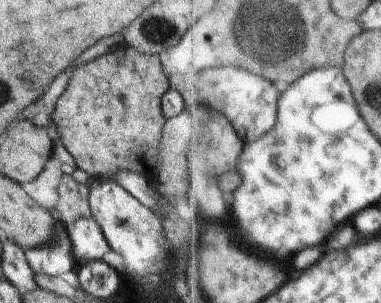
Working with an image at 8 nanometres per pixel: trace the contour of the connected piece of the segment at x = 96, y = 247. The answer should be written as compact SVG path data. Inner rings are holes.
M80 217L72 224L68 234L72 259L76 266L88 261L101 261L102 255L110 248L102 237L100 228L90 217Z

